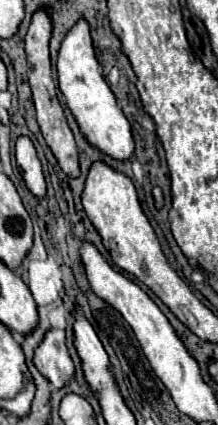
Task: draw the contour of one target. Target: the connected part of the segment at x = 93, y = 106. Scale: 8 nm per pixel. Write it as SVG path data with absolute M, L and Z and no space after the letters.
M79 20L69 30L69 34L65 36L65 40L61 44L59 58L57 58L57 80L59 80L59 88L65 96L67 108L75 116L79 130L83 132L87 142L91 146L95 146L99 152L103 152L115 160L129 160L135 150L131 126L129 126L127 118L123 116L121 108L117 106L117 100L101 74L101 66L95 58L93 40L91 40L89 26L85 20Z

